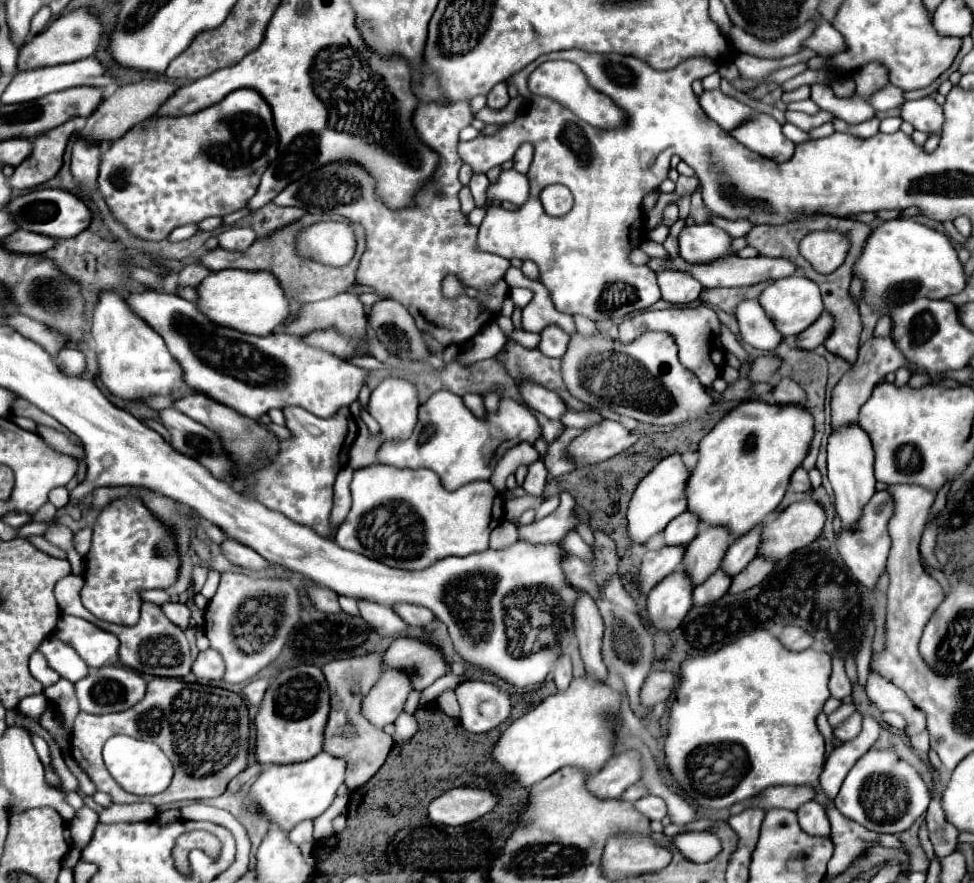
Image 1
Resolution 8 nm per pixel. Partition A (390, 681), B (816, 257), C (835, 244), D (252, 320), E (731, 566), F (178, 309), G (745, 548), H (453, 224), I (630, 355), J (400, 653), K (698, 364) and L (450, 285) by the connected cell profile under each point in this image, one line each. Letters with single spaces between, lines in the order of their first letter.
A
B C
D
E G
F
H
I
J
K
L

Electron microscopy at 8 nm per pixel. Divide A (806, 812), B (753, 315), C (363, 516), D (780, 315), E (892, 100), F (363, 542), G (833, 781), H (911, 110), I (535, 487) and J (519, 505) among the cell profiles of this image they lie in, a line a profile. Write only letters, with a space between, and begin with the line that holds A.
A
B
C F
D
E
G
H
I
J

